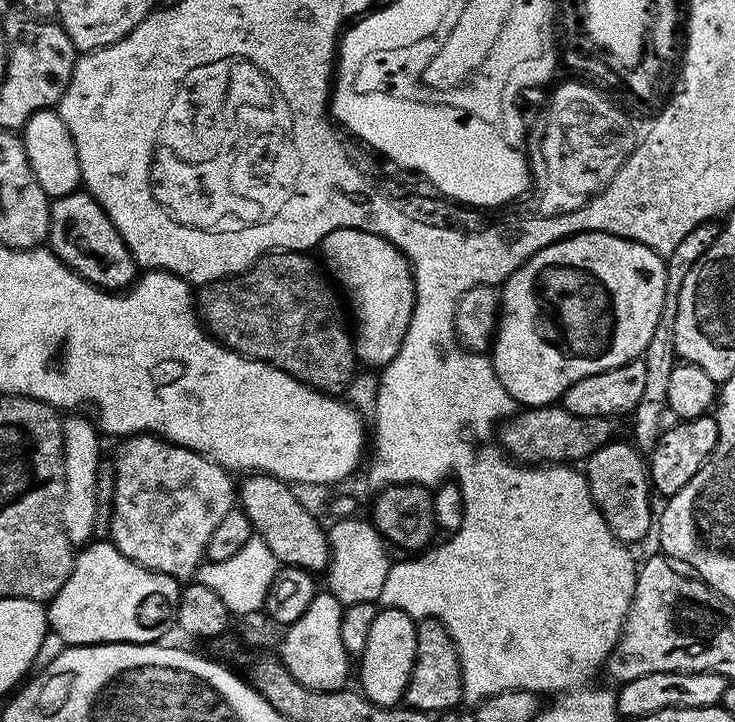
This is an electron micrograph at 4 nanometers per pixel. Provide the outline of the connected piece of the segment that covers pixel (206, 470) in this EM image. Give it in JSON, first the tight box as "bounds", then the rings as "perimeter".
{"bounds":[110,433,236,580],"perimeter":[[[152,433],[125,437],[112,460],[115,476],[115,498],[110,506],[111,543],[119,552],[144,568],[166,573],[179,580],[189,579],[204,558],[210,536],[219,522],[236,504],[236,484],[227,469],[198,455],[196,451],[170,443]]]}

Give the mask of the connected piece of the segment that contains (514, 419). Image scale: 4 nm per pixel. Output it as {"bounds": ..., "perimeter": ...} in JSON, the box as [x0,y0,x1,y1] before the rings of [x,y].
{"bounds":[498,406,616,466],"perimeter":[[[545,406],[543,408],[525,407],[503,421],[498,428],[498,444],[501,449],[513,461],[519,462],[525,466],[540,466],[550,464],[571,465],[572,460],[587,461],[590,454],[594,454],[602,446],[606,446],[613,439],[616,428],[611,419],[606,416],[579,416],[570,414],[563,406]]]}

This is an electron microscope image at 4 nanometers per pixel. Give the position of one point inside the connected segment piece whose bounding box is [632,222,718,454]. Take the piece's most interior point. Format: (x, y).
(661, 360)

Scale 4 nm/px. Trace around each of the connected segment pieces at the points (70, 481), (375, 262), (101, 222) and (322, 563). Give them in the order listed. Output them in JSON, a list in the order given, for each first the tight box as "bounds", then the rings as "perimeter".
[{"bounds":[62,414,102,546],"perimeter":[[[68,414],[62,420],[64,429],[62,530],[66,530],[66,538],[73,546],[83,546],[93,539],[92,531],[96,528],[96,515],[102,512],[102,505],[98,502],[98,494],[96,493],[98,486],[96,472],[102,463],[102,457],[100,457],[101,433],[91,419],[88,421],[86,417],[80,415],[84,414]]]},{"bounds":[318,228,416,370],"perimeter":[[[357,228],[326,232],[324,241],[318,245],[318,252],[324,255],[322,264],[327,275],[337,285],[340,283],[345,294],[352,299],[357,361],[372,370],[383,369],[394,354],[398,354],[402,342],[407,338],[406,330],[410,326],[416,297],[412,265],[386,238]]]},{"bounds":[46,190,138,292],"perimeter":[[[77,190],[69,196],[55,197],[51,205],[46,244],[71,272],[77,272],[86,283],[106,292],[127,290],[136,283],[138,265],[134,254],[95,198],[87,191]]]},{"bounds":[238,472,329,574],"perimeter":[[[264,472],[248,474],[238,484],[238,504],[252,523],[252,531],[261,536],[270,546],[270,554],[281,564],[290,568],[304,568],[307,572],[320,574],[329,565],[329,533],[312,517],[312,512],[295,496],[293,489],[285,481],[276,476],[268,476]]]}]

